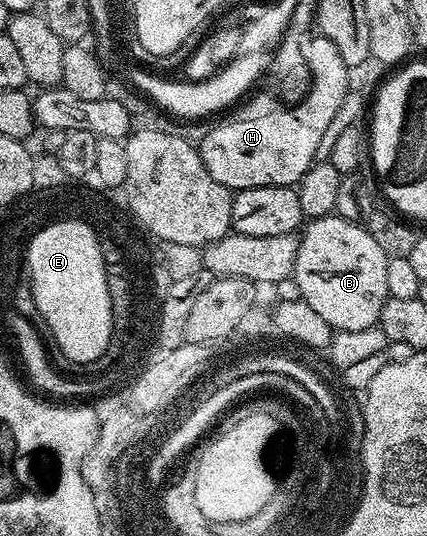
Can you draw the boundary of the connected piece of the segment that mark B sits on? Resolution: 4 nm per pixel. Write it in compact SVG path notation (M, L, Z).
M333 215L309 220L307 224L303 226L302 232L299 234L299 239L300 246L298 247L298 259L296 260L296 272L294 276L300 288L301 298L306 303L310 303L310 307L314 307L314 311L318 311L318 315L322 315L322 319L326 319L326 323L330 323L333 330L362 331L363 329L373 328L373 326L379 322L382 307L389 299L388 292L386 291L386 263L389 257L384 254L382 247L378 247L378 242L375 241L374 235L370 235L363 224L355 221L347 221L346 219Z

